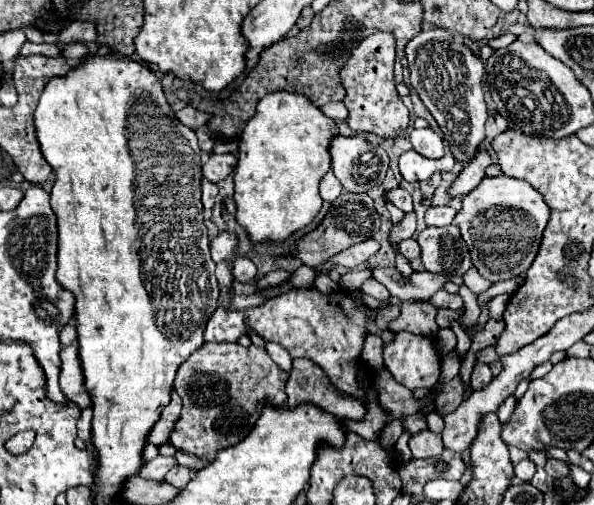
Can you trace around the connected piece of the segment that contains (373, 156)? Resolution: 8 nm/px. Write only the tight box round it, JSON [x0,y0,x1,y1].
[332,137,388,193]

